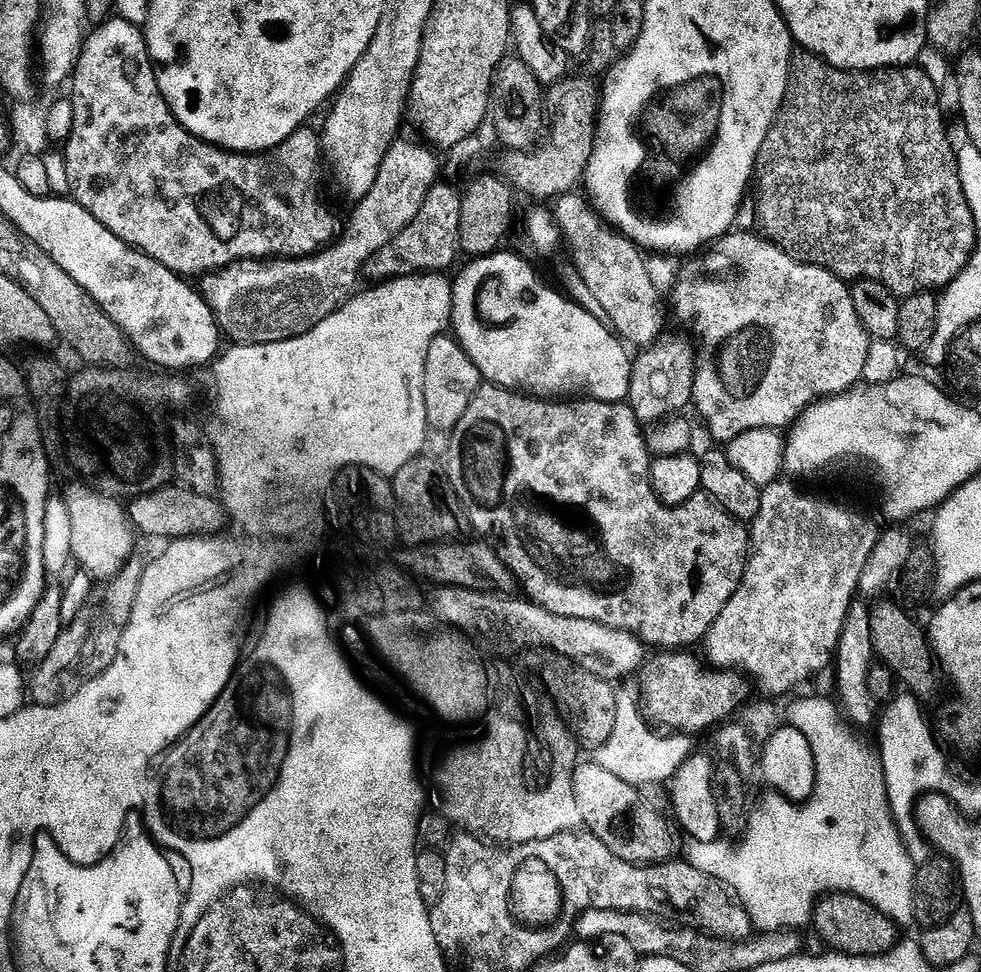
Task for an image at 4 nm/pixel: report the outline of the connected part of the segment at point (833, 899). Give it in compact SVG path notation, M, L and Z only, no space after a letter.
M843 890L833 891L817 903L814 928L820 931L829 949L849 952L851 956L881 956L883 952L891 952L901 939L901 929L891 916L863 896Z

